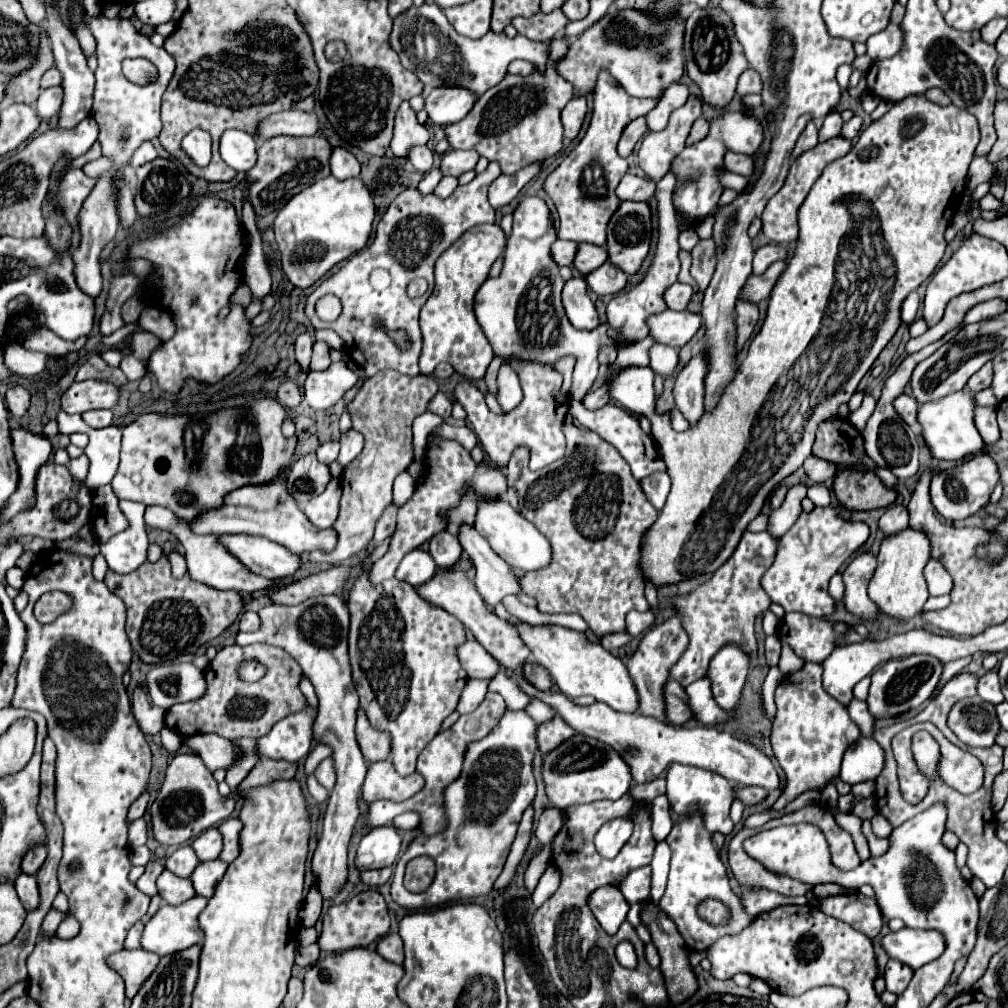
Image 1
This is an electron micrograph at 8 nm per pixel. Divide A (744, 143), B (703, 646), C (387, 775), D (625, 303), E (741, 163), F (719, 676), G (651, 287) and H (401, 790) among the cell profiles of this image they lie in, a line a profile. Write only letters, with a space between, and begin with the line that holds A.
A
B
C H
D G
E
F

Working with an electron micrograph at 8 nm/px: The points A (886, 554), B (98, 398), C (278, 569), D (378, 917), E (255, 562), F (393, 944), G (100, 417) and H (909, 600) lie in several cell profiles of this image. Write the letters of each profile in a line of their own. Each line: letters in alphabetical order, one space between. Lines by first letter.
A H
B
C E
D
F
G

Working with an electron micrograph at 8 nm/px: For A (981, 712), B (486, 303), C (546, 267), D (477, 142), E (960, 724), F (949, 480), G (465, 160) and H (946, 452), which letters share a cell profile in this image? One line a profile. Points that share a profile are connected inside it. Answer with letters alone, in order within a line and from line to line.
A E
B C
D
F
G
H

